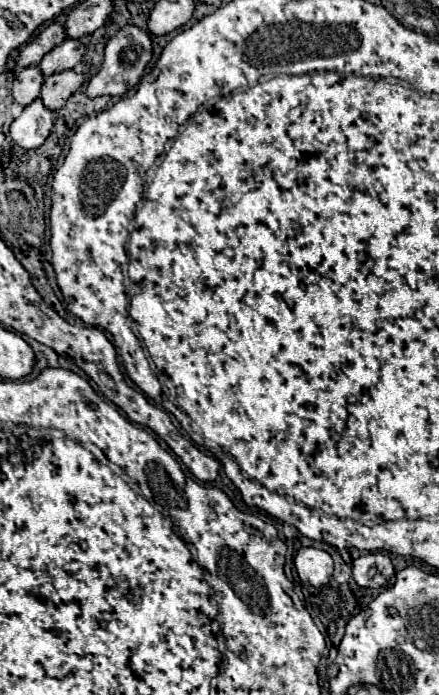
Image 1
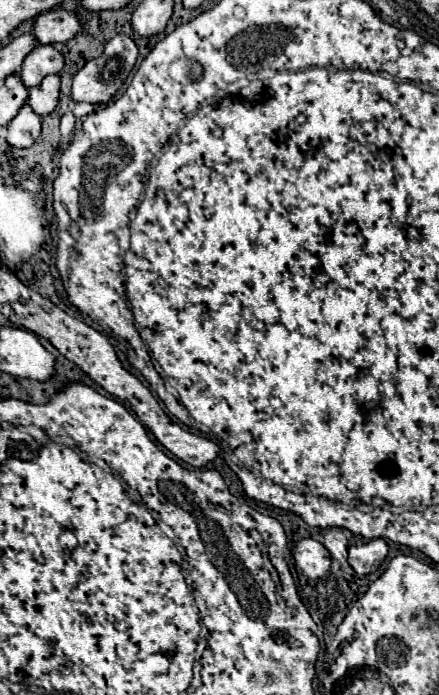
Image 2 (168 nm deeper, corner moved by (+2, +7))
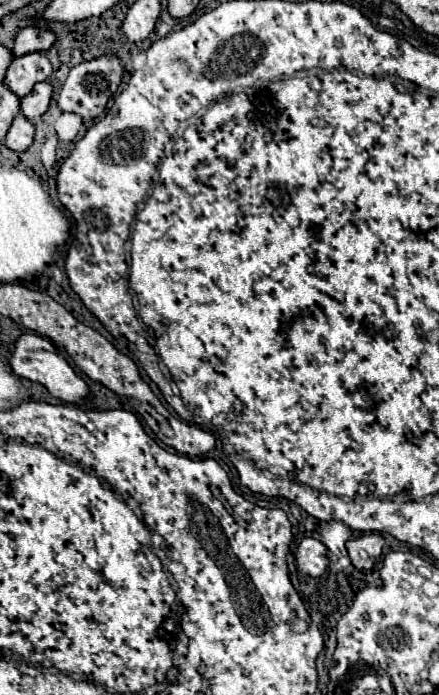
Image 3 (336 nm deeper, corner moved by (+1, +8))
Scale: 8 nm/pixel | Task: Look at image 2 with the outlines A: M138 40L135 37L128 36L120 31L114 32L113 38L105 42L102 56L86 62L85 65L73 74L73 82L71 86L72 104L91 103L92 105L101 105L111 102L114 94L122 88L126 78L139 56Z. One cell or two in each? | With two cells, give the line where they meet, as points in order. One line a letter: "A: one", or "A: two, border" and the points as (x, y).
A: one

